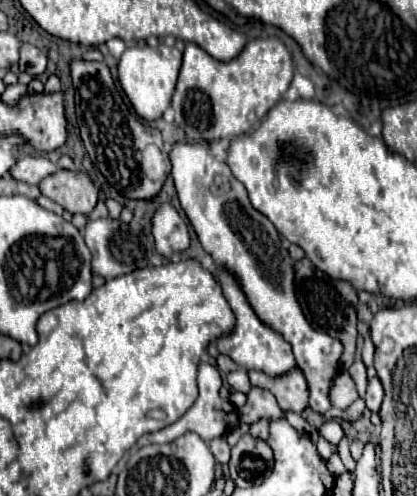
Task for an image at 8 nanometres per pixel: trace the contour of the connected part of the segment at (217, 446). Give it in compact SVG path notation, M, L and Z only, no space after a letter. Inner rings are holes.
M221 437L221 439L215 439L213 443L209 443L209 449L211 449L211 453L215 455L215 459L217 459L217 463L227 463L229 461L229 445L227 445L227 441Z

